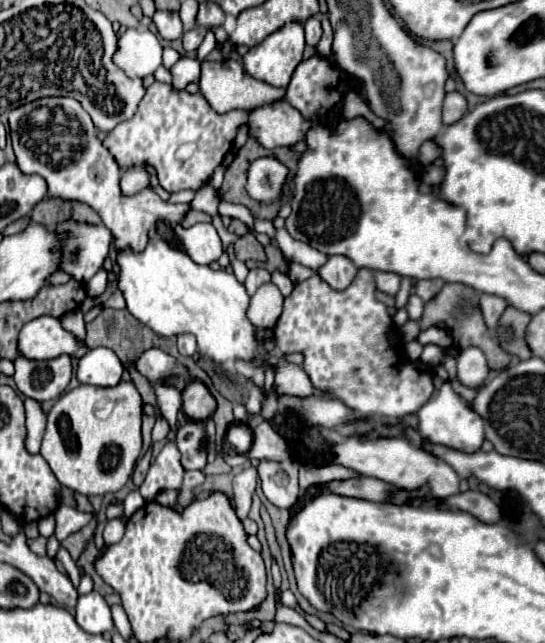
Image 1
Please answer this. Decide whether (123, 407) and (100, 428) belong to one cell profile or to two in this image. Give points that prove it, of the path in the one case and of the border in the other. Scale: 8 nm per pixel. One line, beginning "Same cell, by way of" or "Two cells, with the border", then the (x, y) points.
Same cell, by way of (113, 420)

